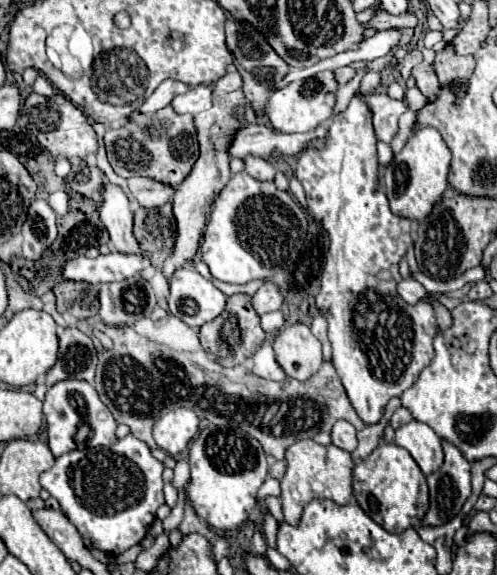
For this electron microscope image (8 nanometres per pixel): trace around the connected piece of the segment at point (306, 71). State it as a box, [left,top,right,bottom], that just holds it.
[270,28,402,90]

